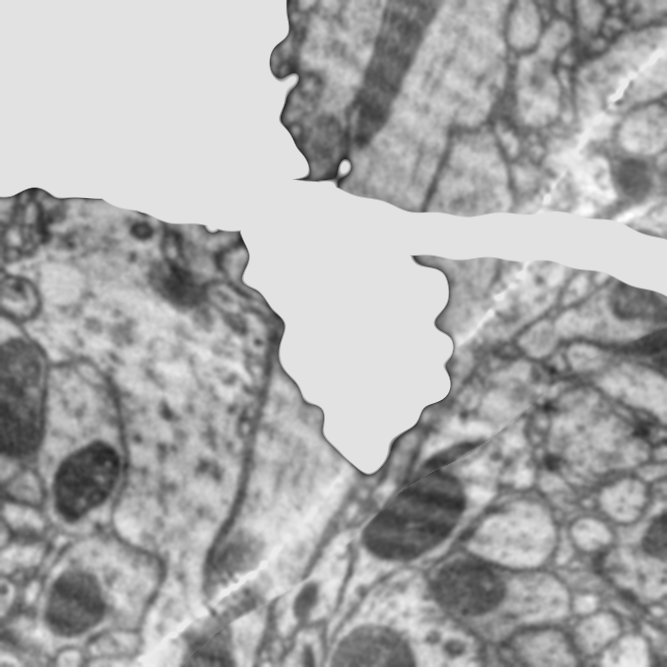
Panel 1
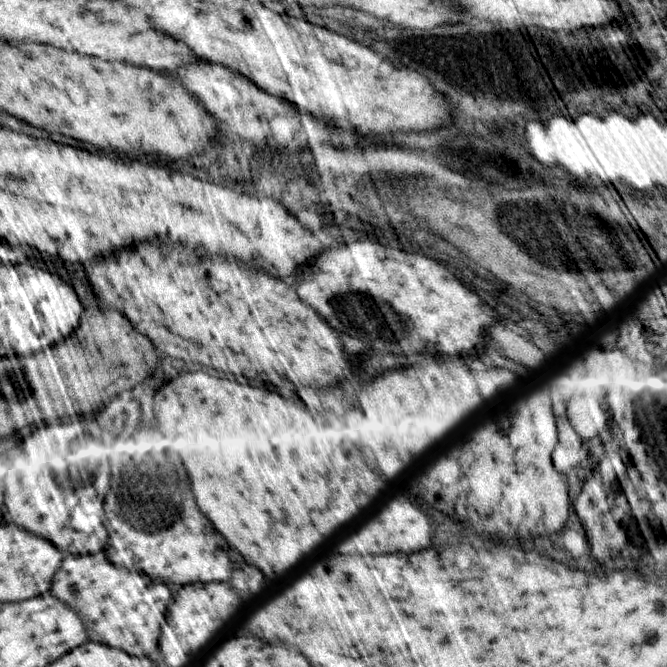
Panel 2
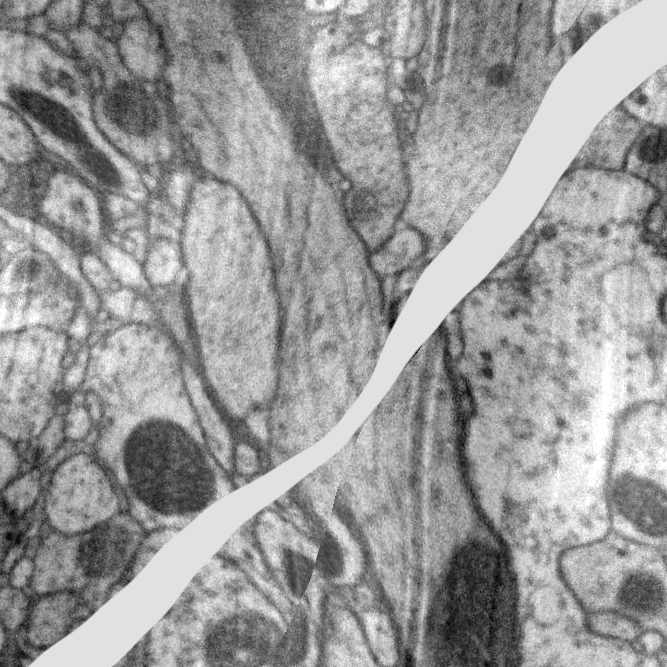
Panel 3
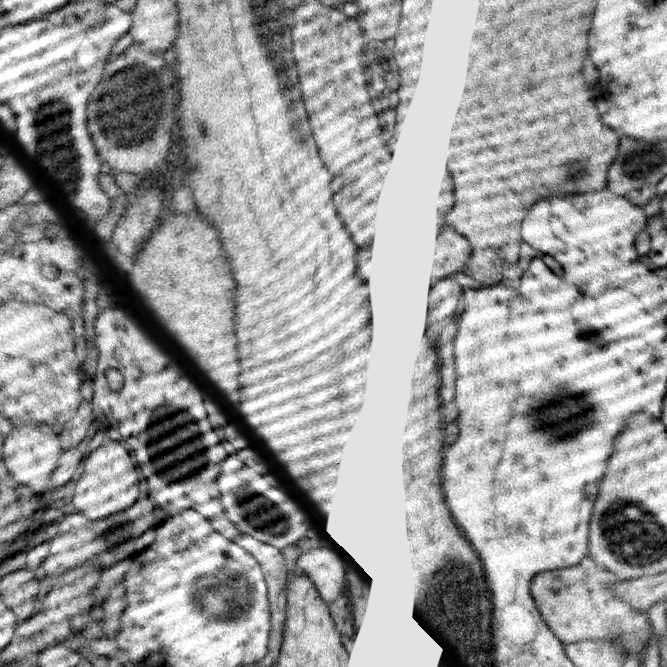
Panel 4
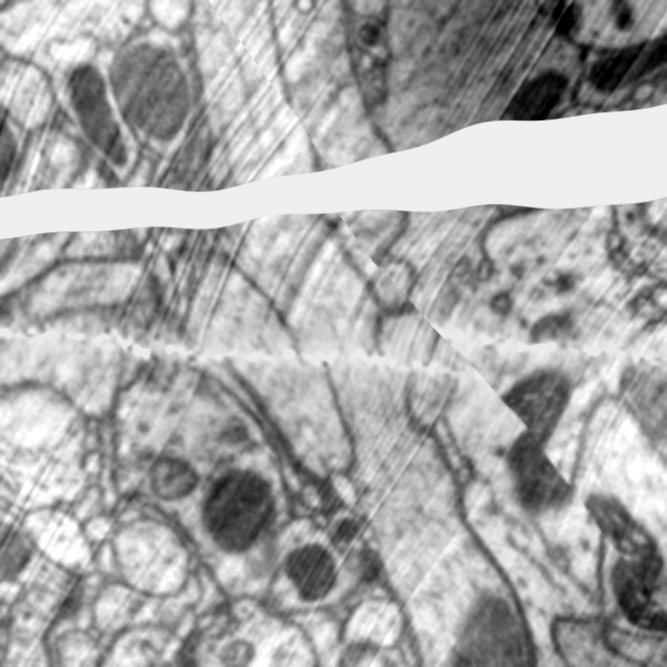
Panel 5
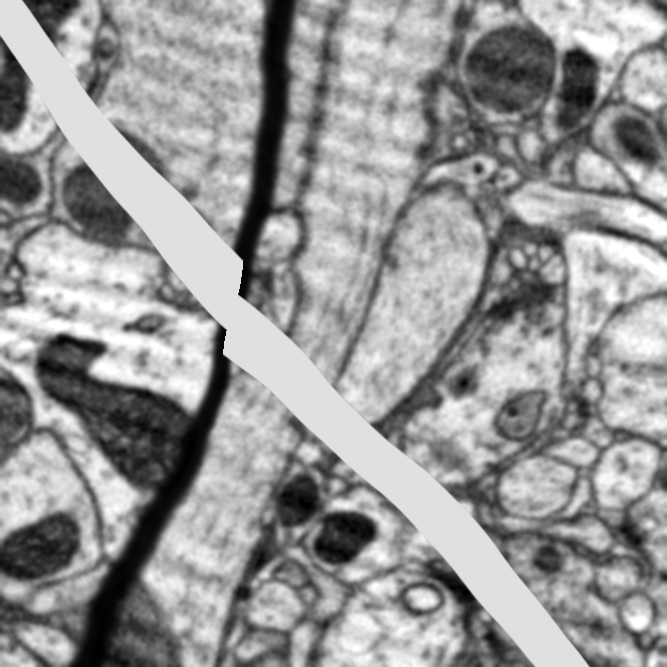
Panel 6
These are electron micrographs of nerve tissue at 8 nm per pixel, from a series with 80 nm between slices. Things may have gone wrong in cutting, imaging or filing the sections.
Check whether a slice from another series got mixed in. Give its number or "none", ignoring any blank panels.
2

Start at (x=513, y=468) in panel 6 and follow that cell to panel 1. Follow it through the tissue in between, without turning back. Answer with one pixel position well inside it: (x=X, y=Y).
(x=513, y=535)

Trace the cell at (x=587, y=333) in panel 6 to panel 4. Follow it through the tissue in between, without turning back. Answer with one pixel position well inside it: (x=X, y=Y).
(x=42, y=273)

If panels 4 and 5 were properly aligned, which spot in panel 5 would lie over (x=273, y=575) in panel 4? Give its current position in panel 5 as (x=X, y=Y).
(x=323, y=643)

